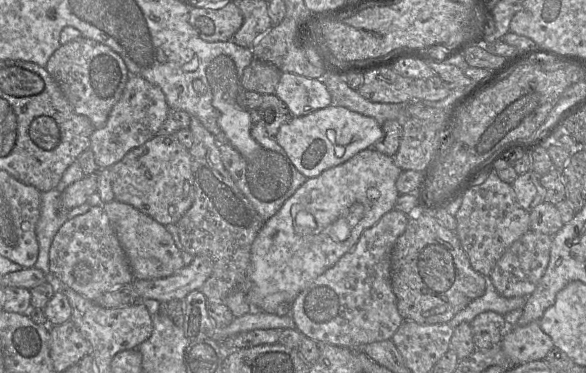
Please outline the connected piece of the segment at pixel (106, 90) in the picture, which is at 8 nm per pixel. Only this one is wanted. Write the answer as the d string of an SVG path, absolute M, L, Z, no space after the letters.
M82 36L61 45L49 58L46 69L73 109L86 116L95 129L105 125L129 78L126 64L118 53L102 43Z

